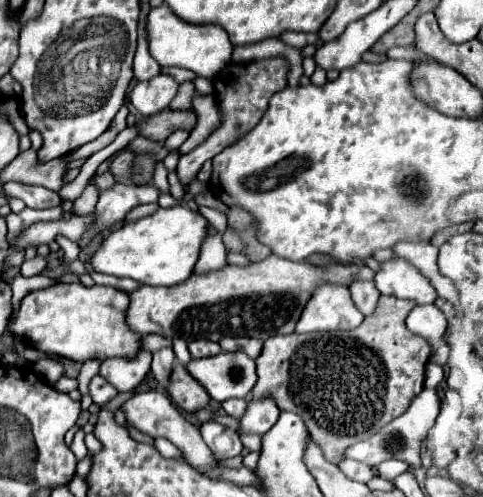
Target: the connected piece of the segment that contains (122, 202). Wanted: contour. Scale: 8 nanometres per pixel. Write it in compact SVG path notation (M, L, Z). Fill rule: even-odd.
M116 183L114 187L100 193L96 215L100 229L108 229L114 223L122 221L134 207L156 203L158 201L158 189L152 187L126 187L122 183Z

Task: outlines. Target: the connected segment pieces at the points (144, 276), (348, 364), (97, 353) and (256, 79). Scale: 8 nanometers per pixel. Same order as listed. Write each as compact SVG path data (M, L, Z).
M160 207L156 213L138 221L130 221L110 233L92 255L90 265L94 271L104 275L130 277L150 287L172 287L192 275L200 245L206 237L206 227L208 221L200 213L190 211L188 207Z
M380 295L378 307L368 315L358 329L332 331L332 333L290 333L274 335L264 341L264 349L256 359L258 383L254 385L254 397L270 395L282 411L292 411L302 417L310 437L320 445L330 463L338 463L346 447L364 441L378 433L386 423L396 419L410 407L412 399L422 391L424 369L430 359L432 347L420 335L406 329L404 319L416 303L396 297Z
M56 283L46 289L30 291L22 301L18 311L12 311L8 319L8 329L14 337L26 339L36 345L46 355L58 355L72 361L86 361L86 359L108 359L108 357L130 357L140 351L140 335L130 331L126 325L126 309L128 309L128 295L114 287L84 287L82 283Z
M276 57L276 59L264 59L264 61L252 61L252 63L230 63L212 79L214 97L222 109L222 125L202 145L198 145L194 151L180 157L178 179L184 187L190 187L190 183L196 179L198 171L208 159L218 155L222 149L226 149L228 145L232 145L236 139L240 139L242 135L246 135L250 129L258 125L264 111L268 109L270 97L288 85L286 73L288 73L288 63Z

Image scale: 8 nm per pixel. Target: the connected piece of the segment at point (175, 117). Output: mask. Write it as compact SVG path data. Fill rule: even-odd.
M160 111L158 115L152 115L148 121L140 125L140 135L152 141L164 143L168 135L172 135L178 129L192 131L196 127L196 113L194 111Z

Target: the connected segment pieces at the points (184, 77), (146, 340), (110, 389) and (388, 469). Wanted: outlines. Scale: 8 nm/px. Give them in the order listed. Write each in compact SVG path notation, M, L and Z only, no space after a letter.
M176 67L162 68L161 73L172 75L179 84L185 81L192 81L197 76L194 72L190 70Z
M144 335L142 337L142 349L146 349L146 351L158 351L164 345L170 345L170 341L160 335Z
M96 375L92 381L90 381L90 397L92 397L92 401L98 405L98 407L102 407L102 405L106 405L110 399L114 399L116 397L116 387L114 385L110 385L104 377L100 377L100 375Z
M388 459L388 461L384 461L384 463L378 465L378 473L380 473L380 477L392 481L392 479L396 479L400 473L404 473L408 467L410 467L410 465L408 465L406 461L400 461L400 459Z

